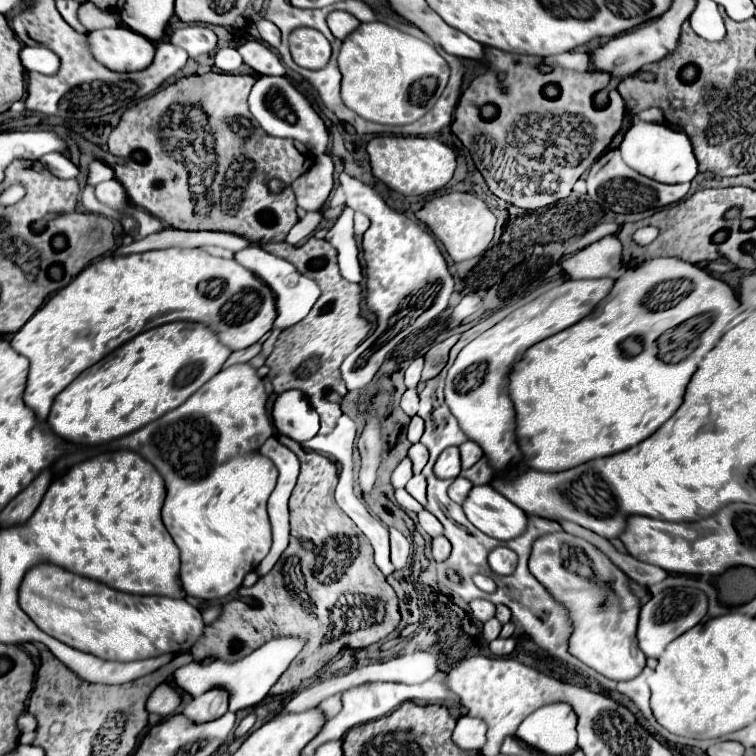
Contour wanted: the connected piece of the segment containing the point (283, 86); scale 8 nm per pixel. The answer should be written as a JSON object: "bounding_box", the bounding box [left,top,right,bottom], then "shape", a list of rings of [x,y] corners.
{"bounding_box":[249,77,329,155],"shape":[[[259,77],[249,95],[249,109],[265,133],[273,137],[289,137],[301,141],[313,155],[327,153],[329,131],[323,119],[317,115],[311,103],[289,83],[287,77]]]}

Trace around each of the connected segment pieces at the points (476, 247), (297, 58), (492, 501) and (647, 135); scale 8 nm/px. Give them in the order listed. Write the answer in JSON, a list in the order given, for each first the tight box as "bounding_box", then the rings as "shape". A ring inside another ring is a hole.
[{"bounding_box":[415,193,495,263],"shape":[[[445,193],[445,195],[433,197],[415,215],[419,221],[423,221],[433,231],[433,235],[443,243],[443,247],[447,249],[449,257],[455,263],[473,259],[485,253],[493,239],[495,215],[489,211],[489,207],[479,197],[471,193]]]},{"bounding_box":[289,29,331,69],"shape":[[[295,29],[289,35],[293,61],[305,69],[323,69],[331,57],[331,45],[317,29]]]},{"bounding_box":[463,485,527,541],"shape":[[[491,485],[473,487],[463,503],[467,519],[485,535],[509,541],[519,537],[527,527],[527,515]]]},{"bounding_box":[619,111,697,183],"shape":[[[627,111],[627,115],[631,119],[631,127],[625,133],[623,143],[619,147],[621,159],[627,165],[631,165],[641,175],[655,179],[659,183],[685,183],[697,175],[697,159],[693,155],[691,141],[683,131],[671,129],[669,125],[661,125],[661,123],[641,121],[631,111]]]}]

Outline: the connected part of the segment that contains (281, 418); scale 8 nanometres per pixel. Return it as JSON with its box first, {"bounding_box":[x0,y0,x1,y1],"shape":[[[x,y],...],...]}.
{"bounding_box":[271,389,319,443],"shape":[[[297,389],[277,395],[271,417],[277,431],[297,443],[305,443],[319,433],[319,415],[309,399]]]}

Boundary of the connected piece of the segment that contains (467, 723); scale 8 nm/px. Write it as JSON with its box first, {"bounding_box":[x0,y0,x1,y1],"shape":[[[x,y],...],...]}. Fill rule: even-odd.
{"bounding_box":[453,715,487,751],"shape":[[[465,715],[457,721],[457,727],[453,731],[453,741],[461,749],[479,751],[485,745],[485,731],[487,731],[487,725],[481,719],[473,719],[473,717]]]}

